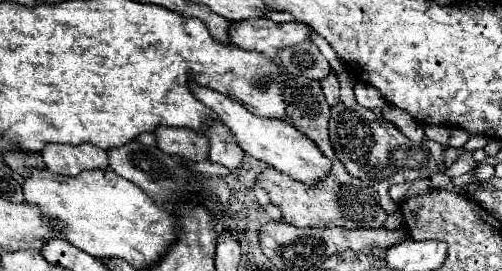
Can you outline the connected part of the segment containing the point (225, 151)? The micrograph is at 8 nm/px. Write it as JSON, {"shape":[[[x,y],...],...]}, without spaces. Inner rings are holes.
{"shape":[[[217,124],[207,132],[207,138],[211,140],[211,162],[219,162],[231,170],[243,166],[245,152],[229,134],[229,128]]]}

